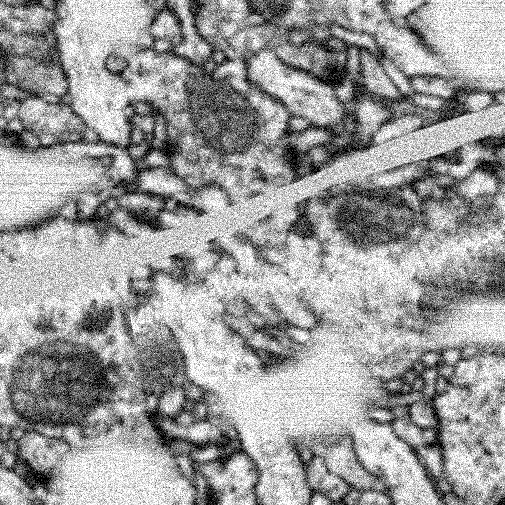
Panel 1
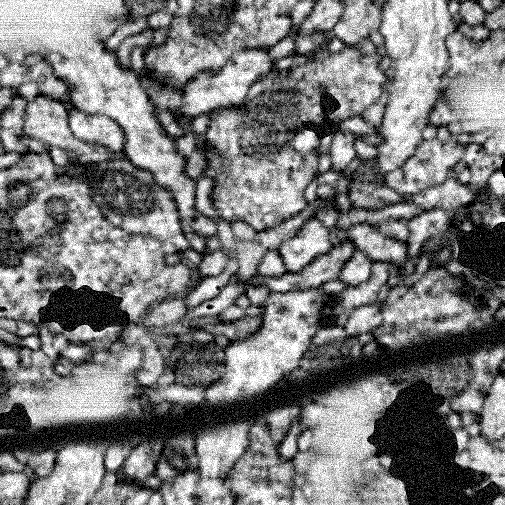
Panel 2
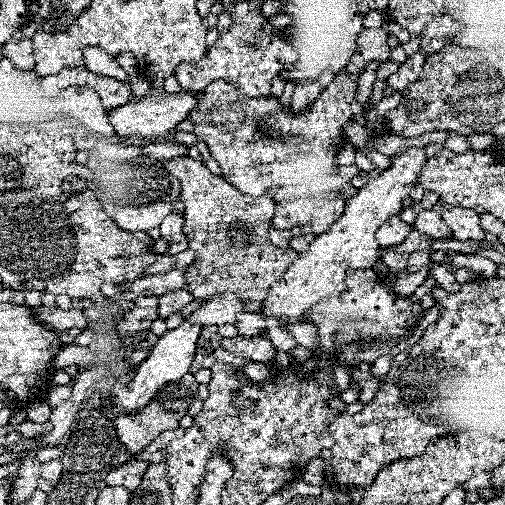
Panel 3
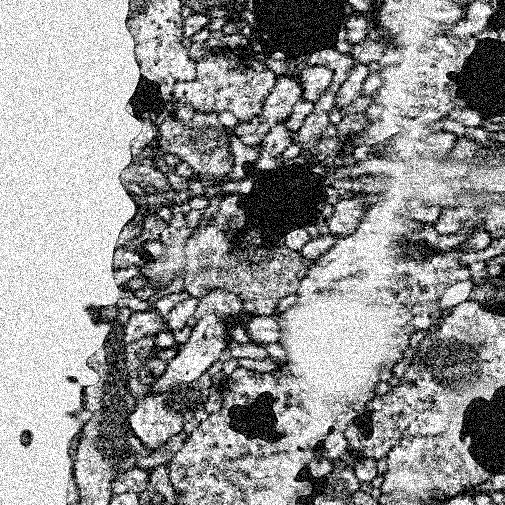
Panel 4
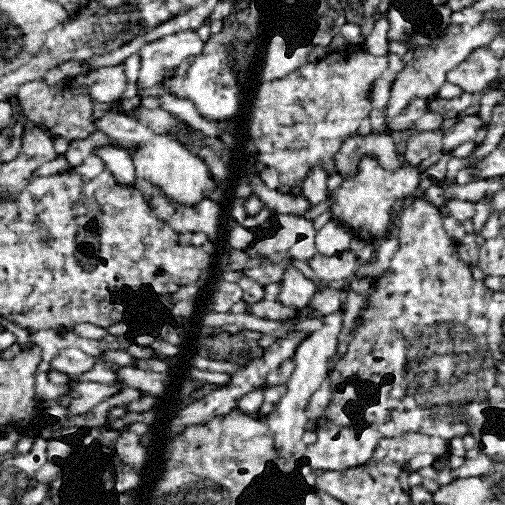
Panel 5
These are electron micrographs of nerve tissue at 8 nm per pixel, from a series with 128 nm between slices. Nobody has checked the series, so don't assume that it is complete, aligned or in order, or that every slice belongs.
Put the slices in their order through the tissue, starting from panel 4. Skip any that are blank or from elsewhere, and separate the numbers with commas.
4, 3, 1, 2, 5

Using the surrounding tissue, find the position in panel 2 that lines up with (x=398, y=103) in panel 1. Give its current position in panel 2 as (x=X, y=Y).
(x=92, y=96)

